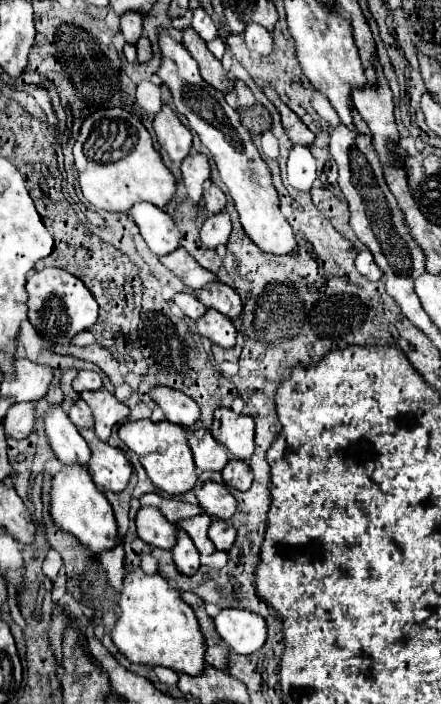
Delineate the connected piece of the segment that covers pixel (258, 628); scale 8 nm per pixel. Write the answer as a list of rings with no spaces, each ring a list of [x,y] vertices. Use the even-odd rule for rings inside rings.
[[[221,609],[215,615],[217,633],[233,653],[249,655],[263,647],[267,623],[261,615],[245,609]]]

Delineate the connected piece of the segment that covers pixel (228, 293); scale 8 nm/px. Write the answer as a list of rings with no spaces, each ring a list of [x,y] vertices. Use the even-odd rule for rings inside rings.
[[[219,281],[209,283],[207,287],[203,287],[197,293],[197,299],[205,305],[205,307],[213,307],[217,311],[221,311],[223,315],[227,315],[229,319],[235,319],[241,315],[243,305],[241,299],[237,295],[235,289],[231,289],[229,285],[223,285]]]

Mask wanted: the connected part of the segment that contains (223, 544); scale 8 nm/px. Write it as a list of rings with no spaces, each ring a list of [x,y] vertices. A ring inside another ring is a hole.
[[[213,521],[209,527],[209,539],[219,551],[229,551],[235,543],[235,527],[229,521]]]

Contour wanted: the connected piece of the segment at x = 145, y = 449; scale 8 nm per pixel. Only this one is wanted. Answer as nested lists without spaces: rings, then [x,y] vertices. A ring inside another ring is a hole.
[[[151,419],[127,421],[119,427],[119,439],[139,455],[149,479],[167,495],[181,495],[195,487],[199,481],[195,475],[195,463],[187,443],[187,431],[181,425],[171,425],[169,421],[153,423]]]

